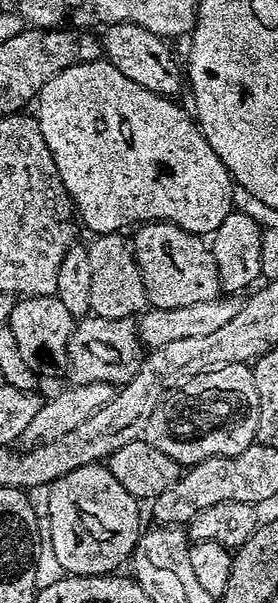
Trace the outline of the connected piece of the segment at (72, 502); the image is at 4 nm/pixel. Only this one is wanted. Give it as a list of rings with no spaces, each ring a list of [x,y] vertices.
[[[104,463],[81,465],[48,485],[49,532],[47,539],[55,546],[59,562],[68,566],[71,576],[104,576],[118,571],[121,548],[131,544],[129,532],[142,531],[142,505],[110,474]]]

